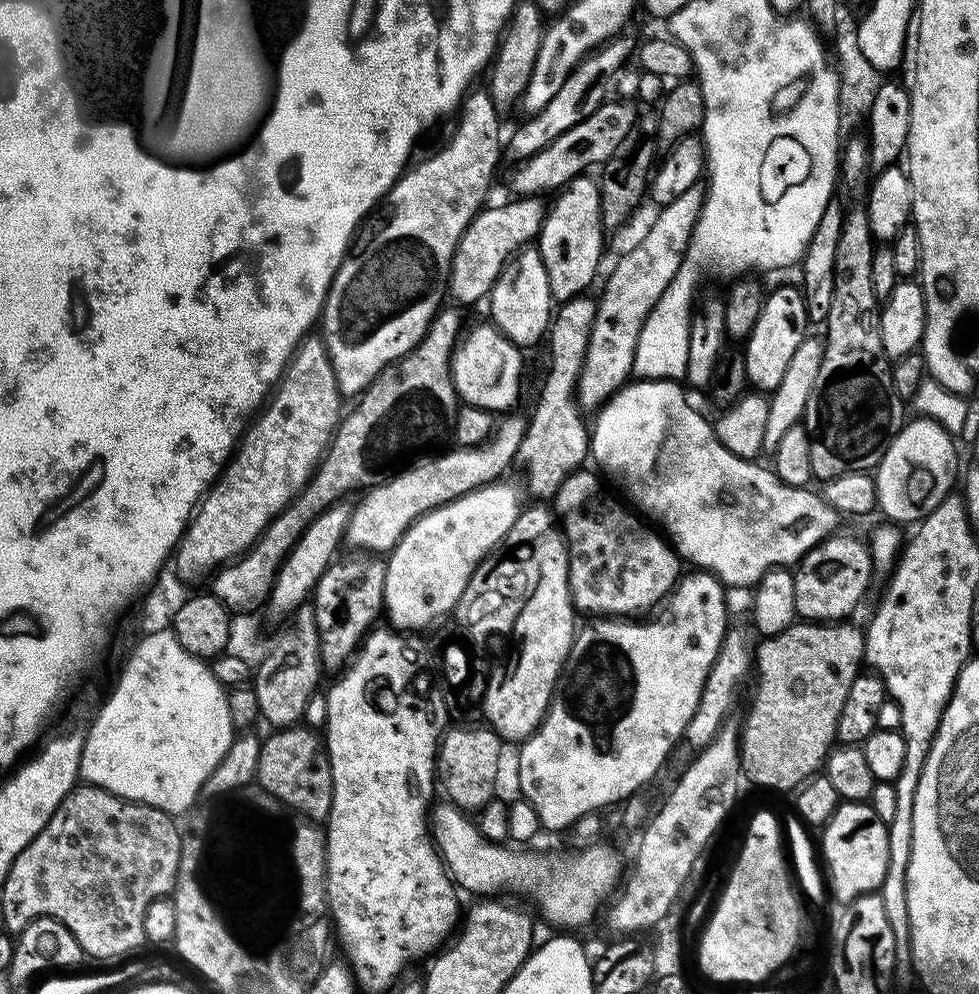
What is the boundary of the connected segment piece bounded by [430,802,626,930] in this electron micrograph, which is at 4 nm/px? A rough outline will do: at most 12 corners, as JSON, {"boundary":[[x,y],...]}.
{"boundary":[[430,812],[448,875],[476,898],[521,892],[548,924],[588,924],[621,887],[608,844],[543,856]]}

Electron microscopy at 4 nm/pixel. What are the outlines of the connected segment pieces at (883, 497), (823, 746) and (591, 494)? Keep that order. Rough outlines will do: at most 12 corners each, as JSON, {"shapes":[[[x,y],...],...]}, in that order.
{"shapes":[[[909,419],[874,469],[876,503],[909,526],[953,491],[945,425]],[[797,621],[754,654],[743,777],[817,775],[864,662],[850,622]],[[570,473],[554,497],[572,602],[651,613],[681,557],[651,523]]]}

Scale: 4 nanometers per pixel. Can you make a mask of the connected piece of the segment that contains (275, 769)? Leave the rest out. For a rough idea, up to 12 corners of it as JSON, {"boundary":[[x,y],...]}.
{"boundary":[[319,731],[261,743],[255,783],[324,822],[334,794]]}

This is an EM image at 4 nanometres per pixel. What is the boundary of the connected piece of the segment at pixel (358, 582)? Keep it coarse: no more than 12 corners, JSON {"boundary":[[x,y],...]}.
{"boundary":[[337,559],[310,597],[320,662],[339,673],[384,608],[386,564]]}

